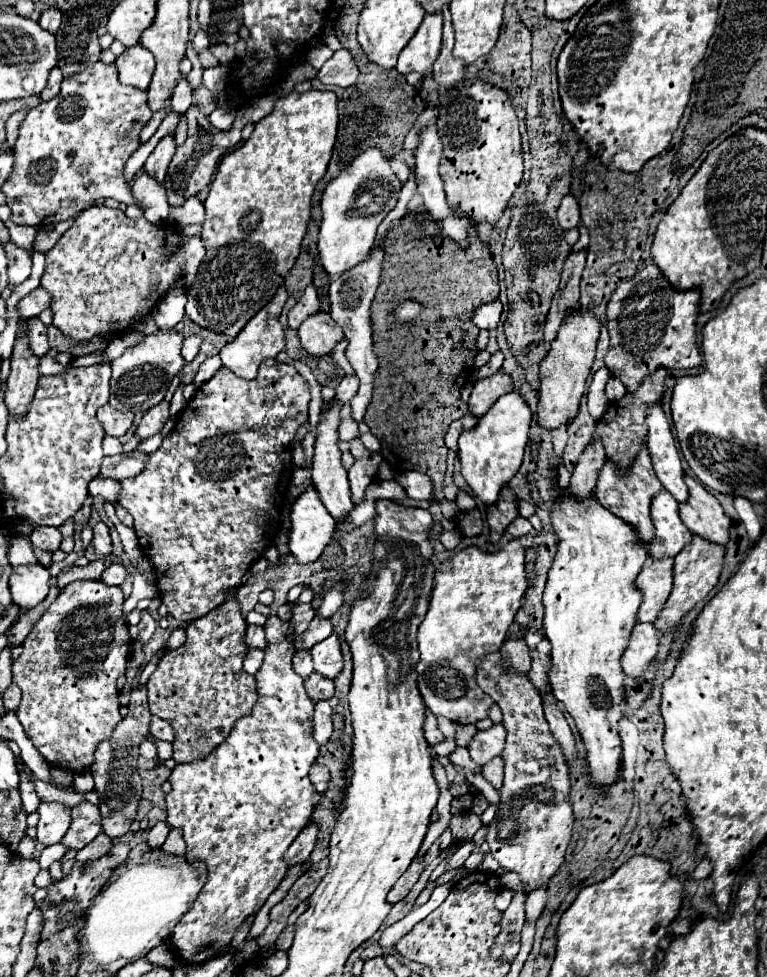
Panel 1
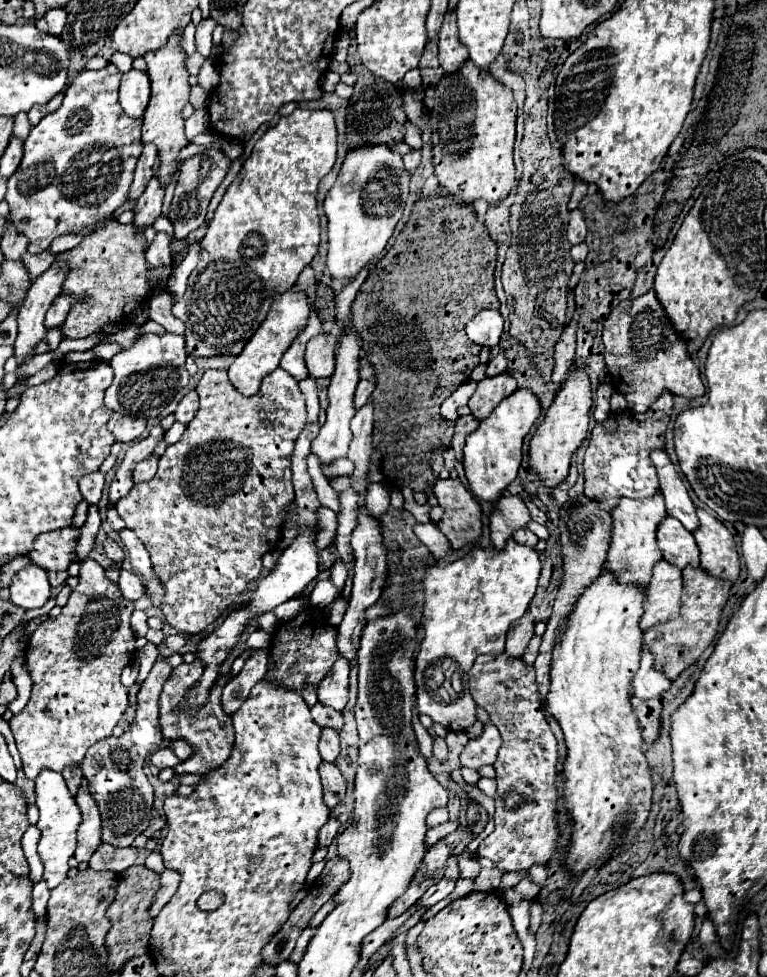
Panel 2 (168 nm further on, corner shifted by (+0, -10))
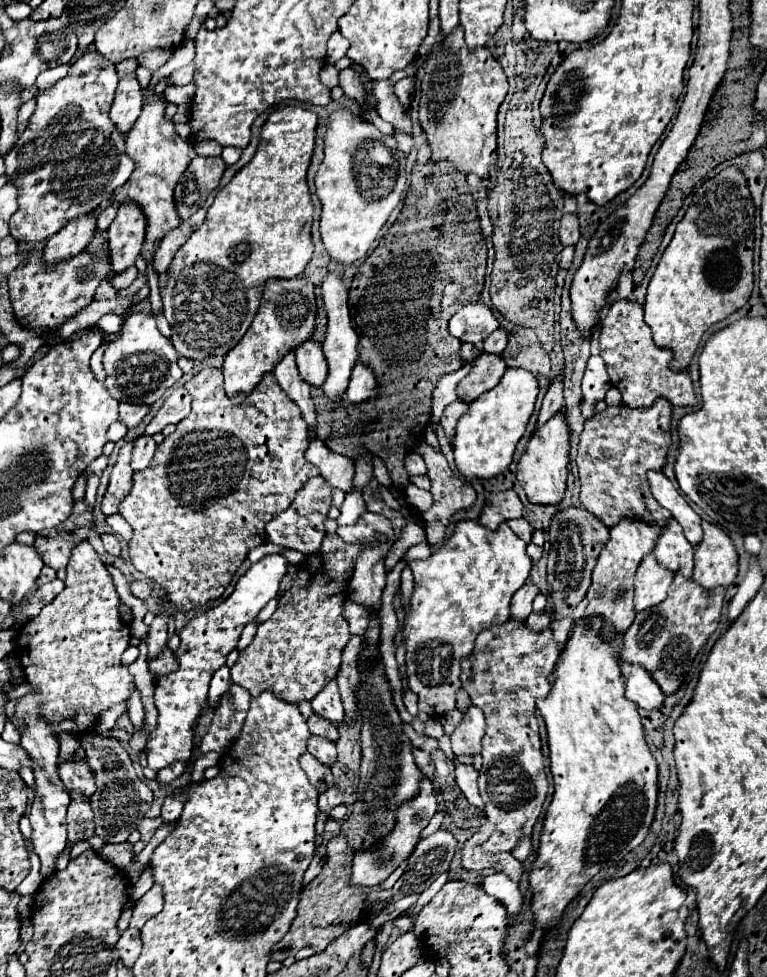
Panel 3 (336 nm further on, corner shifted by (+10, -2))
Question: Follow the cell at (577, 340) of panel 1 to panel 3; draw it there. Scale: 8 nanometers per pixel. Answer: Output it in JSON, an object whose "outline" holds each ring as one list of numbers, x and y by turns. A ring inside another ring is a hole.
{"outline":[[557,412,539,426,527,446,525,452,517,464,517,480,523,486,529,502,539,502,539,504,557,504,563,498,565,492,565,480,567,480,567,464,569,464,569,448,571,448,571,428,567,422,567,414]]}

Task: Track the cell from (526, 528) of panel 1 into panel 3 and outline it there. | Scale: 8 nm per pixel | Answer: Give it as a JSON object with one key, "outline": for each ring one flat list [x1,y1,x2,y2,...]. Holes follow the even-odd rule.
{"outline":[[515,518,515,520,509,520,507,522,507,526,521,538,521,540,525,540,527,544,531,542,531,532,533,532,533,528,531,528,531,524,525,520,525,518]]}

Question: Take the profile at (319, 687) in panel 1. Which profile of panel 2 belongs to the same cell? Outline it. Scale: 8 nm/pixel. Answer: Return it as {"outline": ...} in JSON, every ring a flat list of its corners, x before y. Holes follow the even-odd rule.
{"outline":[[315,704,311,708,311,714,313,714,313,720,321,726,321,728,333,728,333,730,341,730,343,726,343,716,335,710,331,710,329,706,323,706,323,704]]}

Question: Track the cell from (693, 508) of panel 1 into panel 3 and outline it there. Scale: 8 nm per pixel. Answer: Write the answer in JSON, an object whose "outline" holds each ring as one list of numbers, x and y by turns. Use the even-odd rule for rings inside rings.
{"outline":[[703,520,703,540,695,546,693,580,703,588,729,586,737,576,737,550,731,538,717,526]]}

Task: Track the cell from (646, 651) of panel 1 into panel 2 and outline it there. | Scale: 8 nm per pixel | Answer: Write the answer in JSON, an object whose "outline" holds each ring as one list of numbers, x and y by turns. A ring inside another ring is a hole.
{"outline":[[645,652,641,658,641,666,633,678,633,696,641,700,661,698,671,688,671,680,667,680,663,674,659,674,653,668,653,656,651,652]]}

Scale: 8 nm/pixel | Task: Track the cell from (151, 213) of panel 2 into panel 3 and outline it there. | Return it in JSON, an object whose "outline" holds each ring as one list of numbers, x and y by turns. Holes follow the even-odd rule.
{"outline":[[123,202,119,206,117,218,107,228,111,262,117,274,135,264,135,258,139,256,141,246,145,242,145,228,147,228,147,218,141,206,135,202]]}

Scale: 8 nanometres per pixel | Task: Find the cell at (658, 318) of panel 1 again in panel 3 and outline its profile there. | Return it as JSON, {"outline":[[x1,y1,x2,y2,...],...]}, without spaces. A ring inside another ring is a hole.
{"outline":[[617,300,599,328,601,358,607,364,611,384,621,392,629,408,649,408,657,398,667,398,673,406,695,406,697,396,687,370,671,370,673,352,651,342,651,330,643,320,643,306,635,300]]}

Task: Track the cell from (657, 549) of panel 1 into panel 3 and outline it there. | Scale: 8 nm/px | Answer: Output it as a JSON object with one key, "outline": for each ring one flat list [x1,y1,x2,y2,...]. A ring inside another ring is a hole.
{"outline":[[671,518,661,534,657,536,657,544,653,550,657,562,661,562,661,566,665,566,667,570,681,570,685,576,691,576,693,572,693,546,689,544,689,540,683,536,681,526,677,526,677,522]]}

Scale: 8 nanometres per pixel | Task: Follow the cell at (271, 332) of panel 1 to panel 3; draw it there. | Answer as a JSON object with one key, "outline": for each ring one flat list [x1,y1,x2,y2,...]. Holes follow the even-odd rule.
{"outline":[[297,276,291,280,267,280,265,292,261,298,259,312,251,322,247,334,239,344,225,356,223,374,225,374,225,392,235,398,237,392,249,394,253,386,261,380,265,372,271,372,273,366,295,346,305,342,313,334,315,326,315,286],[283,316,289,316,287,320]]}

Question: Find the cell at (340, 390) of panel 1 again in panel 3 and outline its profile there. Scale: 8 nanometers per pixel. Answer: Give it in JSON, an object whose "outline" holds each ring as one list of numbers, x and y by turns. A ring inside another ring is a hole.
{"outline":[[357,362,357,366,353,368,353,374,351,374,351,380,349,380,349,388,345,392,347,400,351,404,369,400,369,398,377,396,375,390,377,390,377,382,375,382,373,372,367,366,361,366,361,362]]}

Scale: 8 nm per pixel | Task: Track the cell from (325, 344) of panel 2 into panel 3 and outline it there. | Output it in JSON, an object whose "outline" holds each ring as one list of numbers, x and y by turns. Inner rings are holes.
{"outline":[[307,340,295,350,297,356,297,368,305,382,311,386,321,386,327,378,327,360,323,356,321,344,315,340]]}

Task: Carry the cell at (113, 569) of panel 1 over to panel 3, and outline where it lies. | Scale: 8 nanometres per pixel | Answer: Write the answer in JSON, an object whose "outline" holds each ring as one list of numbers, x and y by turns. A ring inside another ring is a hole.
{"outline":[[133,580,129,582,129,588,131,588,131,594,137,596,137,598,147,598,151,594,151,586,147,582,139,582,139,580]]}

